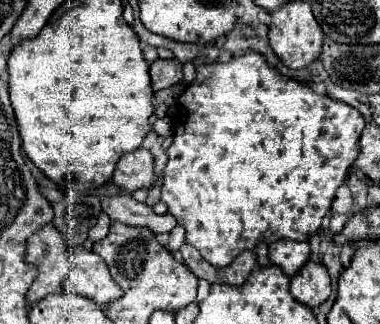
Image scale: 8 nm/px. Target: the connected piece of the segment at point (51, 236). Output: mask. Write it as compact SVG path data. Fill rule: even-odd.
M46 223L46 227L30 235L24 259L38 269L38 275L26 293L28 303L34 305L46 295L62 291L62 279L66 279L72 267L70 245L52 223Z

